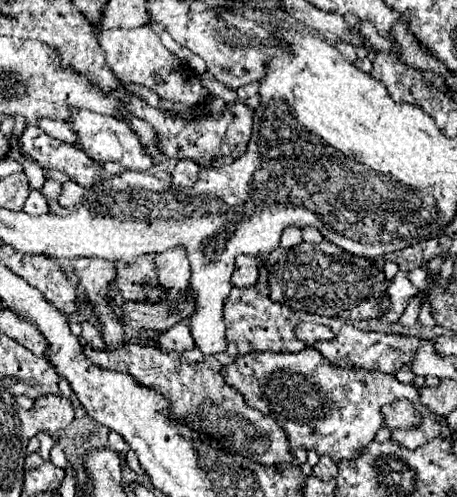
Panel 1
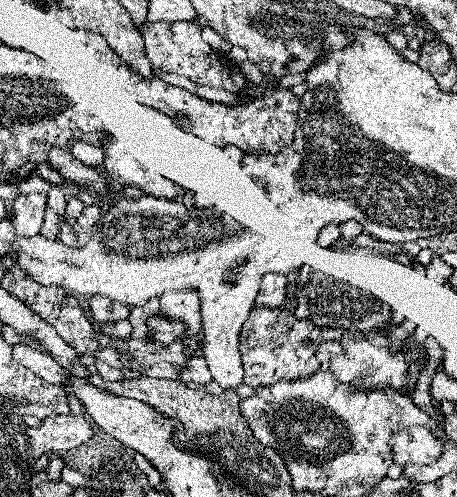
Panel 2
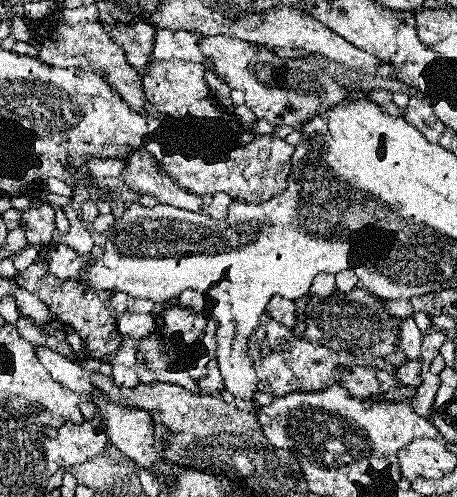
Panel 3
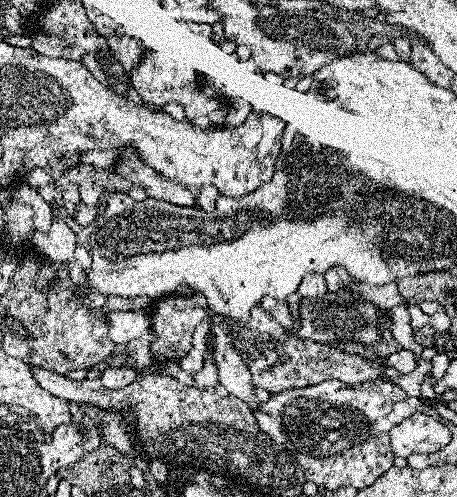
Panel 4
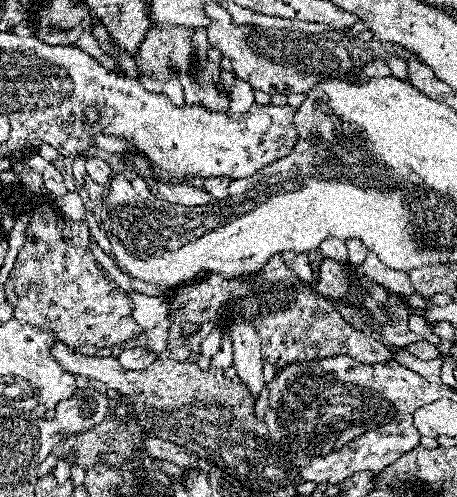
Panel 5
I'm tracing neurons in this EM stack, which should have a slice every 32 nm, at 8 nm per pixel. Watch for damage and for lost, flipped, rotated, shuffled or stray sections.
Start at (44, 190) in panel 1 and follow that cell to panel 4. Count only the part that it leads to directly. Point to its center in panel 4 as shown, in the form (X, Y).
(71, 198)

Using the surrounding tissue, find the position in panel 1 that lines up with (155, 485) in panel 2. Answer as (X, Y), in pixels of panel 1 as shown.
(131, 466)

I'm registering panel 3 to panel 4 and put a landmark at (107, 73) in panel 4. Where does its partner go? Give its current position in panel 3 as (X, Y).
(120, 82)

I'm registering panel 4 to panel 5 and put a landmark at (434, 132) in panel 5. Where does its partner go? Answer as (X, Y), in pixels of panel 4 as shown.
(434, 119)

